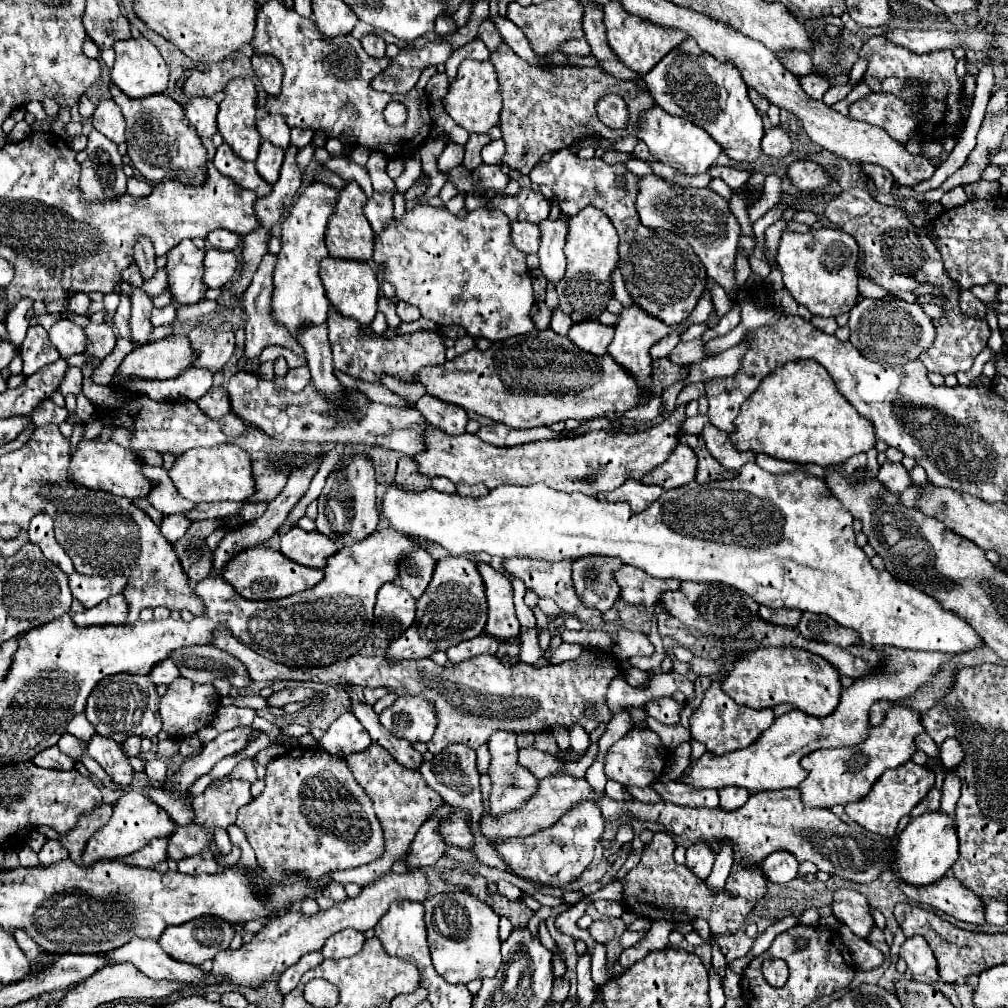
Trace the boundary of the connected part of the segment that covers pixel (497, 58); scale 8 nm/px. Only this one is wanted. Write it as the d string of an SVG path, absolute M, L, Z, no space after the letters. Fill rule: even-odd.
M500 45L500 49L492 53L490 61L496 67L500 91L504 97L500 129L502 139L506 141L506 153L502 157L502 163L518 169L524 175L530 173L530 169L540 161L542 155L566 149L584 137L598 135L614 141L628 135L638 137L638 121L642 111L648 111L652 105L656 105L652 95L640 89L638 83L614 79L600 67L530 65L520 59L508 45ZM606 93L616 93L626 101L630 111L630 123L626 129L610 129L600 123L596 115L596 101Z

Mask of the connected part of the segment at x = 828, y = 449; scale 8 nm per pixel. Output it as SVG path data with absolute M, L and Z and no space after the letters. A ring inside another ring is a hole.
M812 359L786 363L770 379L764 379L744 401L734 425L736 431L730 433L730 441L738 451L766 453L792 463L814 463L824 469L840 465L876 443L872 423L858 415L852 403L836 389L828 371Z

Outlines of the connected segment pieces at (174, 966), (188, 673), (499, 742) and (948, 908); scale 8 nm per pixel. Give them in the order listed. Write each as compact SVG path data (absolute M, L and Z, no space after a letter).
M132 939L130 943L126 943L126 947L108 951L106 965L110 963L132 963L150 979L168 979L194 985L206 979L206 971L172 959L154 939Z
M198 645L178 651L188 651L188 653L172 651L170 659L176 663L180 675L194 683L212 683L218 677L228 677L232 687L250 685L246 669L232 655L216 649L214 645Z
M494 731L494 735L487 742L490 747L490 779L492 779L492 793L490 793L490 815L500 815L512 809L522 807L526 801L536 792L538 778L528 771L526 767L520 767L516 761L518 745L516 745L516 733L510 731Z
M942 877L926 887L914 887L900 881L900 891L916 903L932 905L934 909L952 915L960 921L984 925L984 903L972 891L968 891L956 877Z

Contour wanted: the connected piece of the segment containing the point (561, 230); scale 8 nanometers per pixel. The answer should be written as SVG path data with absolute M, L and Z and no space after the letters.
M546 219L540 223L540 229L542 229L542 241L538 249L540 269L544 277L556 285L566 271L566 257L562 253L564 239L566 239L566 221Z

